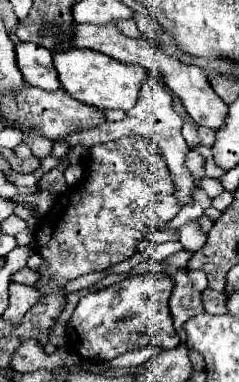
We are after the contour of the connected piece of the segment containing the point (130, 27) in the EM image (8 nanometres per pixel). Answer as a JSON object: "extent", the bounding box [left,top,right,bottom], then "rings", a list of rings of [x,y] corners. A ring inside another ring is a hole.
{"extent":[114,20,142,38],"rings":[[[124,20],[124,22],[114,22],[114,26],[124,34],[124,36],[134,36],[134,38],[140,38],[142,34],[138,32],[134,20]]]}

